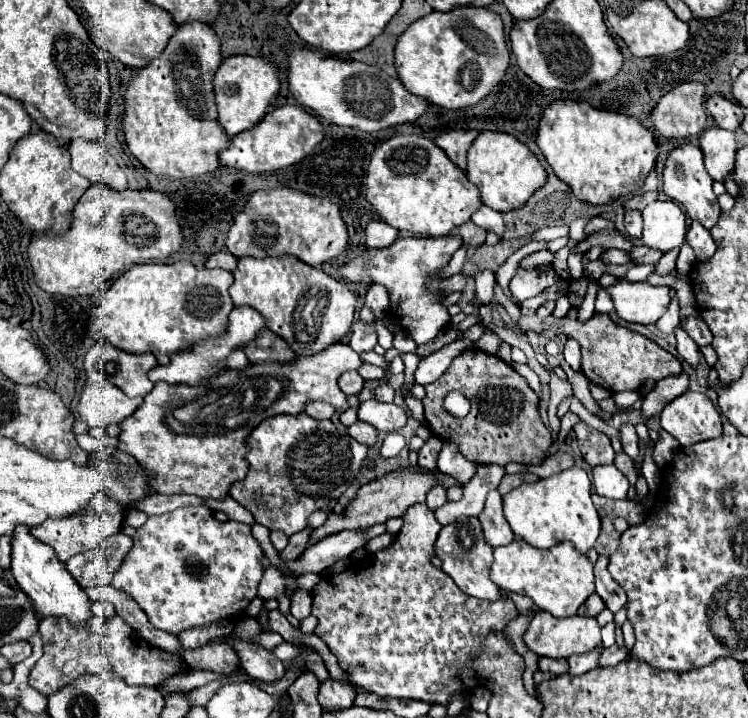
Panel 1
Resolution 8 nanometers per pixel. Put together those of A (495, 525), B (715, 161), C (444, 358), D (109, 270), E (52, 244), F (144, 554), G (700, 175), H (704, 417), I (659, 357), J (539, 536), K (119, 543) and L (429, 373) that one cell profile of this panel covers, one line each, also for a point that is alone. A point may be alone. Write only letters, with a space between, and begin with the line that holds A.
A
B
C L
D E
F
G
H
I
J
K

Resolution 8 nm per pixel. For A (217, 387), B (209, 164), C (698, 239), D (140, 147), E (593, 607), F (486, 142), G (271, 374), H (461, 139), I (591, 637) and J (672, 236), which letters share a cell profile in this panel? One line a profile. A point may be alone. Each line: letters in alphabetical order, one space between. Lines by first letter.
A G
B D
C
E
F
H
I
J

